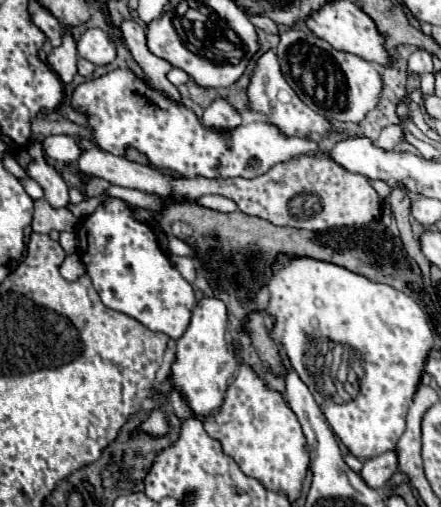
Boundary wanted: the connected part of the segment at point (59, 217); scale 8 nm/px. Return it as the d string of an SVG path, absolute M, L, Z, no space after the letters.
M45 199L35 201L33 213L33 231L35 233L49 233L49 231L75 231L79 219L67 209L53 209Z

